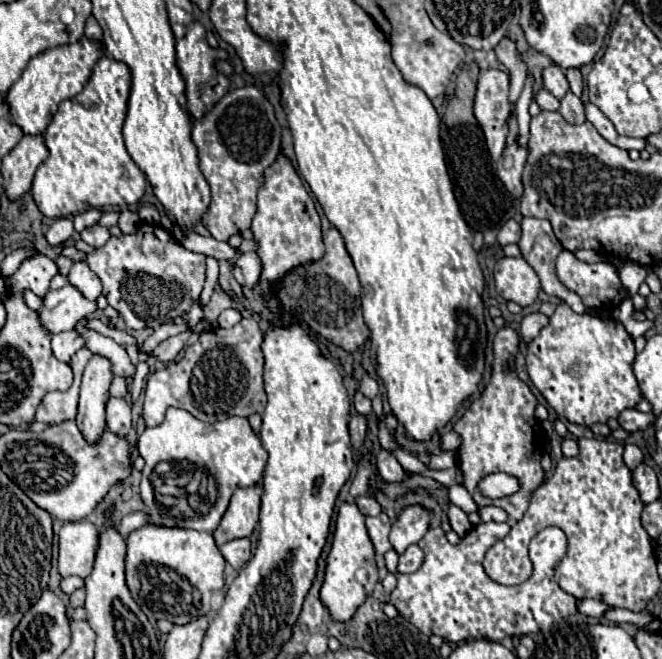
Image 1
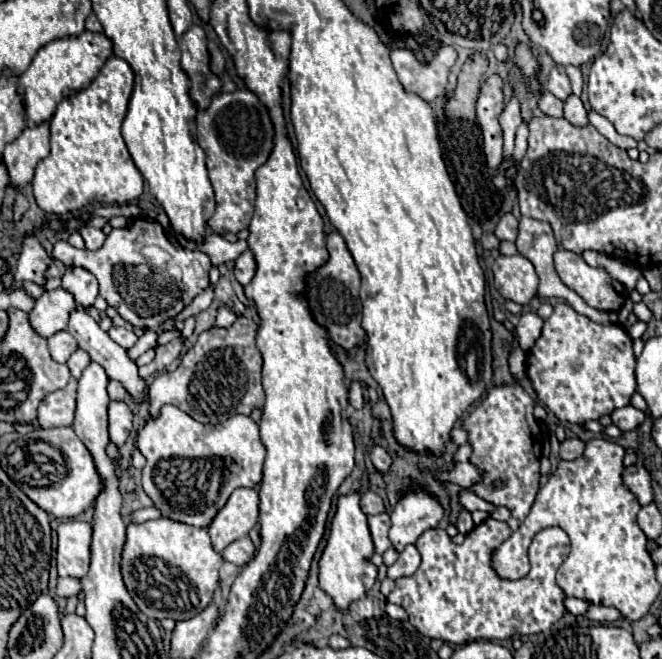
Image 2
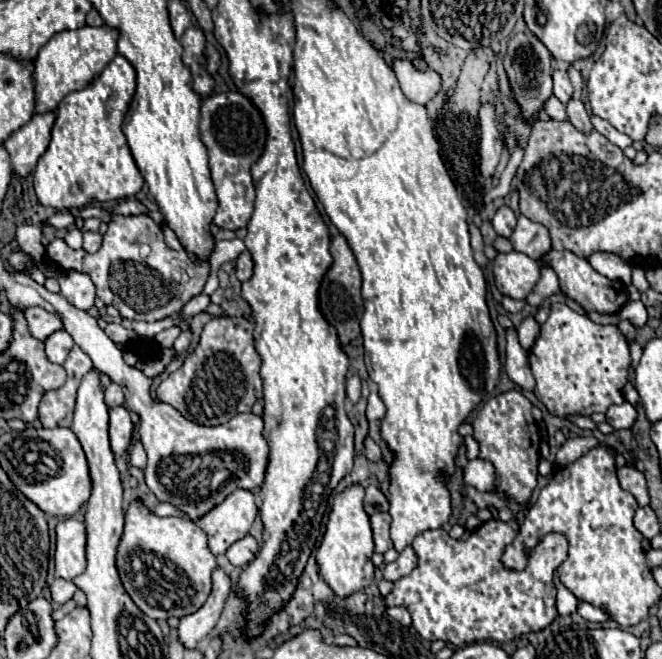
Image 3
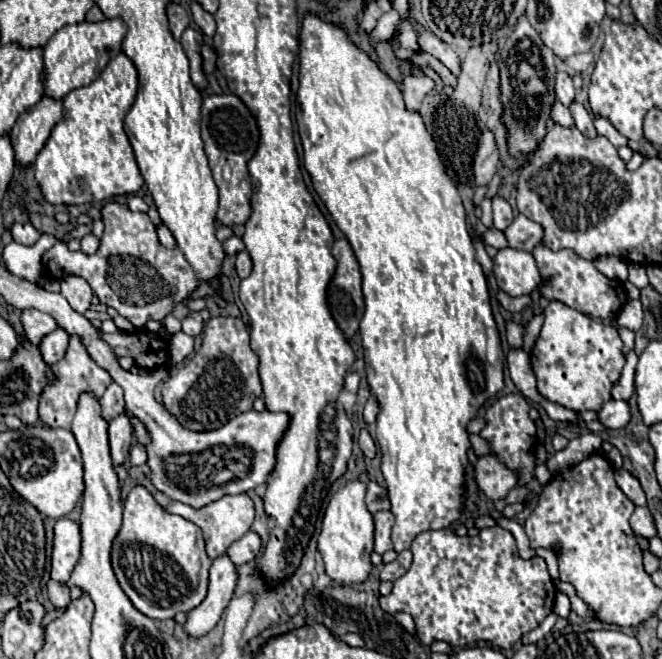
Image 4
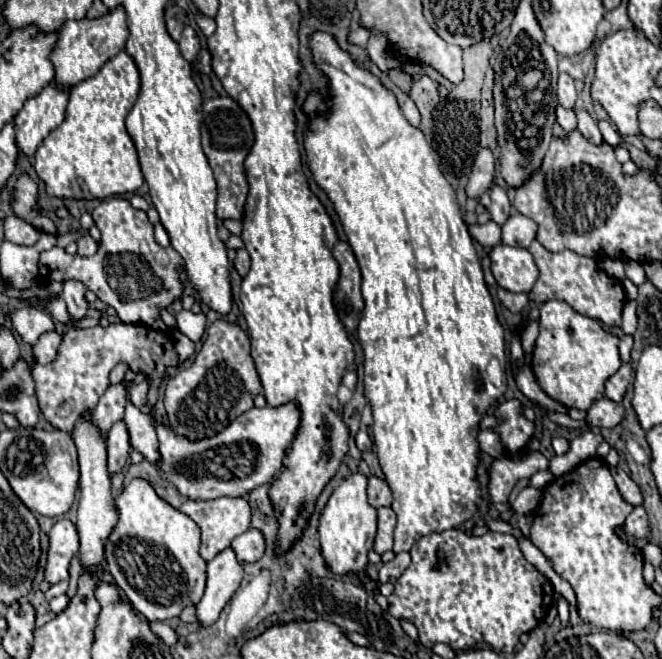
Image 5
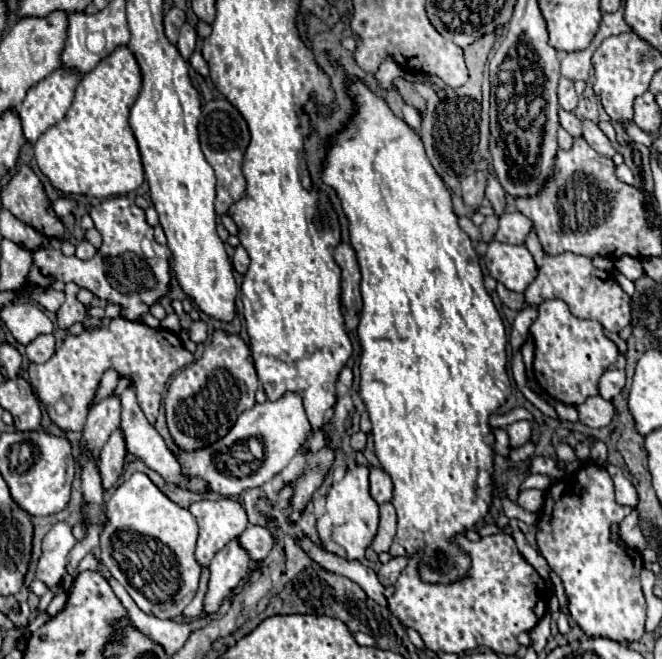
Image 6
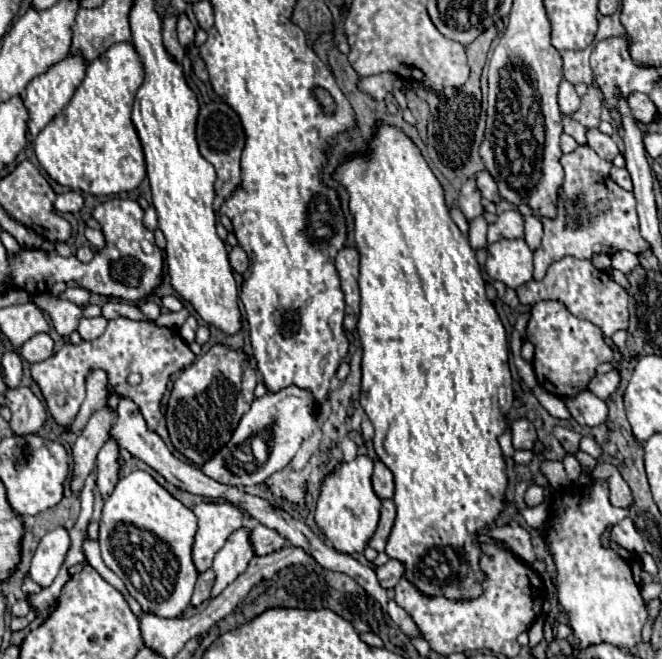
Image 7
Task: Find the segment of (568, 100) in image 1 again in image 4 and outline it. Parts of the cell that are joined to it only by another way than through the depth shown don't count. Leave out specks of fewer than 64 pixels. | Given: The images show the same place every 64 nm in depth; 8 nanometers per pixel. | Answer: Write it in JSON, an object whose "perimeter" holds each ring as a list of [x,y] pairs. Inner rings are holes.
{"perimeter":[[[572,102],[570,104],[570,112],[572,112],[572,118],[574,118],[574,126],[578,130],[582,130],[584,136],[594,138],[596,136],[596,128],[594,128],[594,122],[592,122],[590,114],[586,112],[586,108],[580,102]]]}

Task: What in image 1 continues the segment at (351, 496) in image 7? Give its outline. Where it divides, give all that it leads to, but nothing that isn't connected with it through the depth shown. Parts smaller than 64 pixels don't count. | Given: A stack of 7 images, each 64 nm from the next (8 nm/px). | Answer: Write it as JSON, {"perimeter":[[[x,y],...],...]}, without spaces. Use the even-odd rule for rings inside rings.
{"perimeter":[[[344,502],[338,510],[332,550],[328,554],[326,576],[320,590],[322,604],[328,608],[334,622],[348,622],[356,614],[360,604],[366,600],[366,596],[372,594],[376,582],[378,582],[378,568],[374,562],[374,546],[364,526],[364,516],[360,514],[354,502]]]}

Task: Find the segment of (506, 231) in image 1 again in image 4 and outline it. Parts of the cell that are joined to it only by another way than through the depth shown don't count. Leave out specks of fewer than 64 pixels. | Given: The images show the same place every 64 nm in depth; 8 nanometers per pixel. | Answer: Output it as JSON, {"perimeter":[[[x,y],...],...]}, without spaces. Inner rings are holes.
{"perimeter":[[[494,196],[492,198],[492,210],[494,210],[494,228],[496,230],[506,230],[510,224],[512,224],[512,220],[514,220],[514,216],[512,216],[512,208],[510,208],[510,204],[504,200],[504,198],[500,198],[500,196]]]}

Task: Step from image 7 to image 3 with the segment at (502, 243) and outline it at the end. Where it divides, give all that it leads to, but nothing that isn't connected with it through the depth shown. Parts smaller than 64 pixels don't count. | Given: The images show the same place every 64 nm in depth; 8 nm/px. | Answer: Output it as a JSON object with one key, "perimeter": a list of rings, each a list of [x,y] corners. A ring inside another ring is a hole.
{"perimeter":[[[520,252],[498,254],[494,258],[496,288],[514,300],[524,300],[540,278],[538,264]]]}

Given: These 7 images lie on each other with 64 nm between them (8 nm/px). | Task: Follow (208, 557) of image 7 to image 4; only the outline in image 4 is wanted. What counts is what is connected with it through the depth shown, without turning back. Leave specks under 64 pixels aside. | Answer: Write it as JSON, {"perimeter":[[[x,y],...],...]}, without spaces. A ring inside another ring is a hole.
{"perimeter":[[[234,494],[234,496],[224,496],[200,510],[192,510],[190,506],[184,506],[180,502],[172,502],[168,506],[164,506],[166,512],[170,514],[178,514],[190,522],[194,522],[196,526],[202,528],[204,532],[204,540],[206,540],[206,552],[210,558],[218,558],[222,554],[226,554],[228,546],[236,540],[240,540],[252,526],[254,522],[254,502],[248,494]]]}

